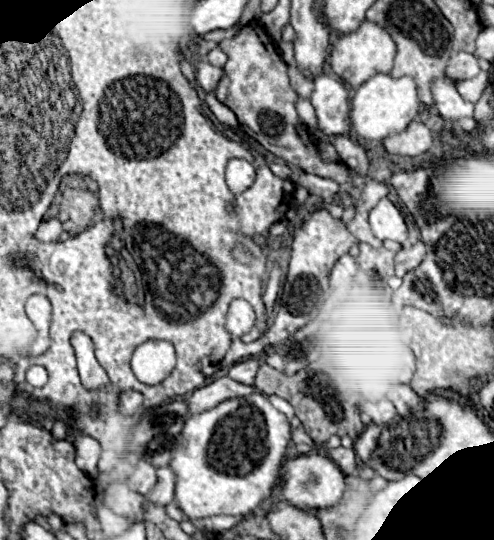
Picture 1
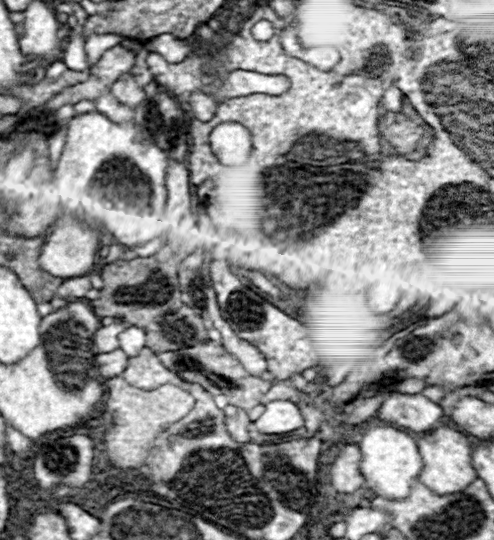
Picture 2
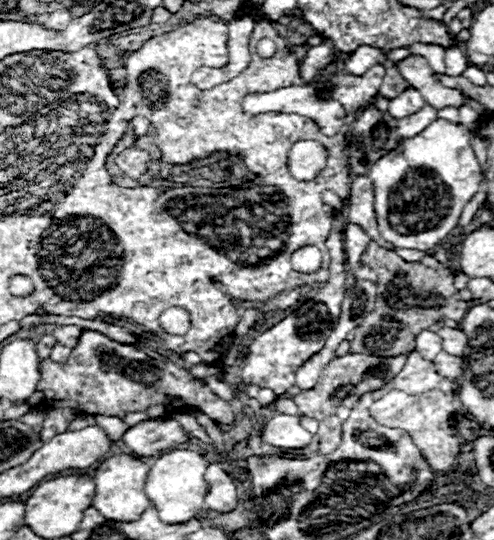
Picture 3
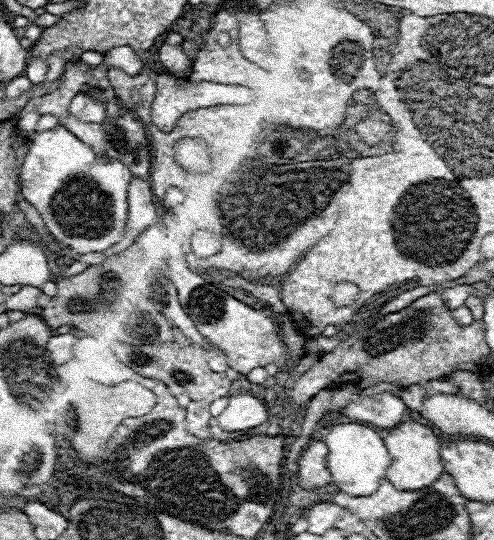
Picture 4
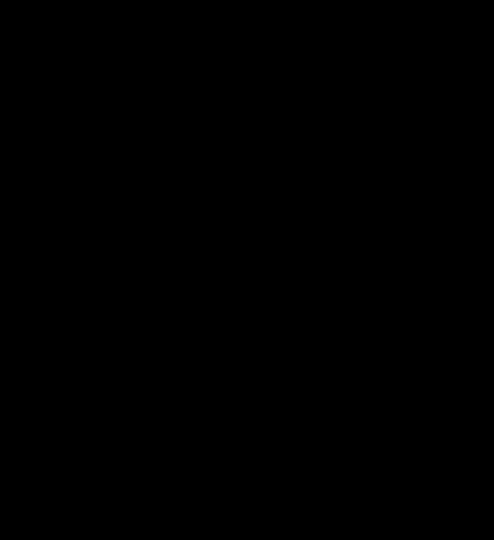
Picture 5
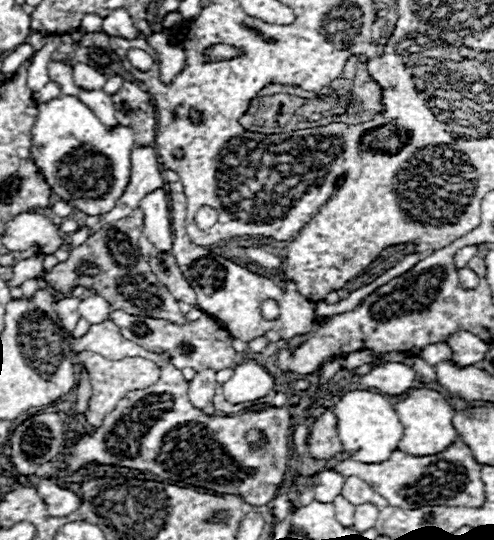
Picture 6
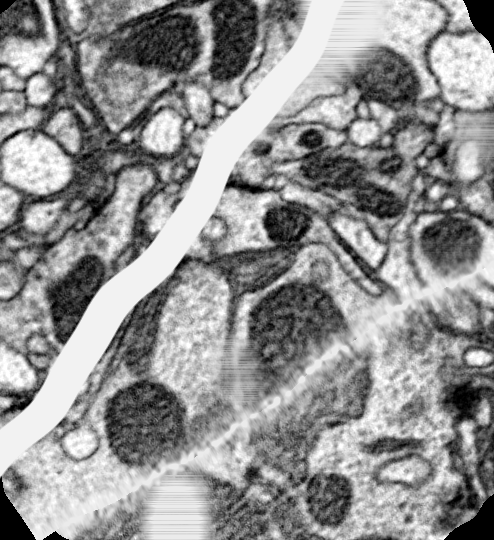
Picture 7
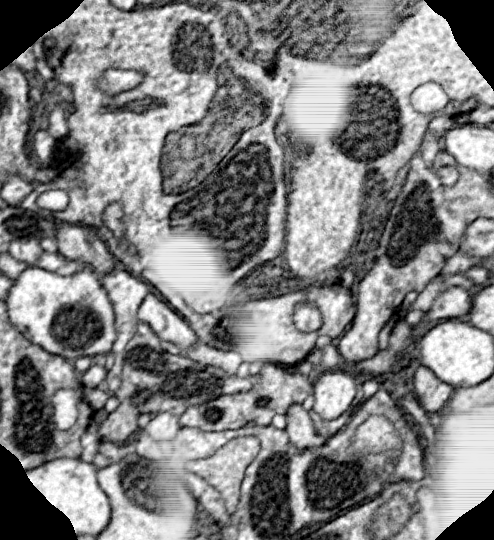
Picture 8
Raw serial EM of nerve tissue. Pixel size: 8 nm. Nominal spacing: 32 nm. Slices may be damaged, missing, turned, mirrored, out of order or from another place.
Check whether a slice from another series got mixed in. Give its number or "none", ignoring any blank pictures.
none

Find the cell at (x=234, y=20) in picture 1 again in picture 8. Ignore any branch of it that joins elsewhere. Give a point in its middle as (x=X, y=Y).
(x=473, y=146)

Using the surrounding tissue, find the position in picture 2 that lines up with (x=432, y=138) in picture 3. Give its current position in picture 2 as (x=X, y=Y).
(x=103, y=131)

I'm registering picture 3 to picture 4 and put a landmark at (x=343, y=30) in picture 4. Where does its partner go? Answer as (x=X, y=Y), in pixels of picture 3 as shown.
(x=153, y=59)

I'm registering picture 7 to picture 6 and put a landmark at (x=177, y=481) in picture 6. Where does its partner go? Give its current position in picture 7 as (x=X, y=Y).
(x=164, y=12)

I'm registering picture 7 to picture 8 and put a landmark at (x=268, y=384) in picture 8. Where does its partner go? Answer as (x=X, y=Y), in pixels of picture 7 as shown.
(x=255, y=166)

